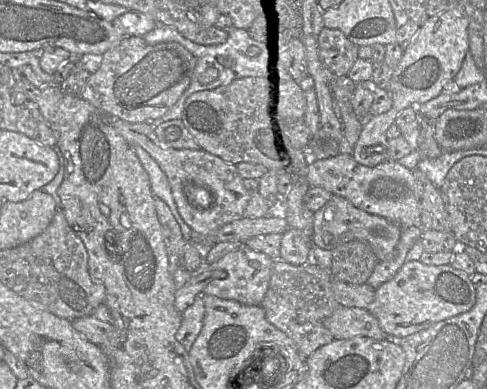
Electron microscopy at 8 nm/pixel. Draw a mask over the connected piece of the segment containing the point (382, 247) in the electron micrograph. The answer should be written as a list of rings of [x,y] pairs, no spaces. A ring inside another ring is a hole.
[[[333,194],[323,207],[313,213],[311,244],[313,247],[331,250],[340,244],[359,240],[371,247],[378,261],[387,261],[396,253],[402,230],[388,219],[359,209],[346,198]]]

